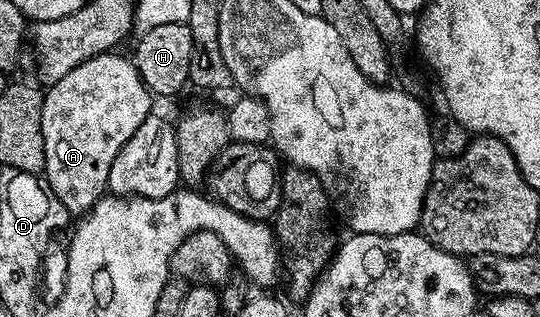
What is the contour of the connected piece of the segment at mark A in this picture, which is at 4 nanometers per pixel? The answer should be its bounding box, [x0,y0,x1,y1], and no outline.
[43,51,154,214]

